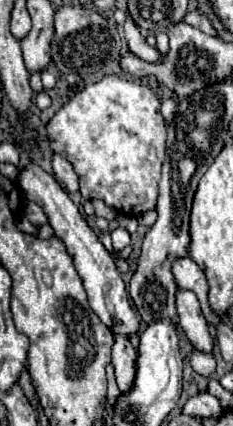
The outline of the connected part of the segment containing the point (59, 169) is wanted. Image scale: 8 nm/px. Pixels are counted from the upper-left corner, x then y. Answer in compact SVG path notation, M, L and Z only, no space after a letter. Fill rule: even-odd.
M54 153L52 169L54 169L56 179L60 179L70 193L78 191L78 177L76 177L76 173L74 173L74 169L72 169L72 165L70 165L70 161L66 157L62 157L60 153Z

